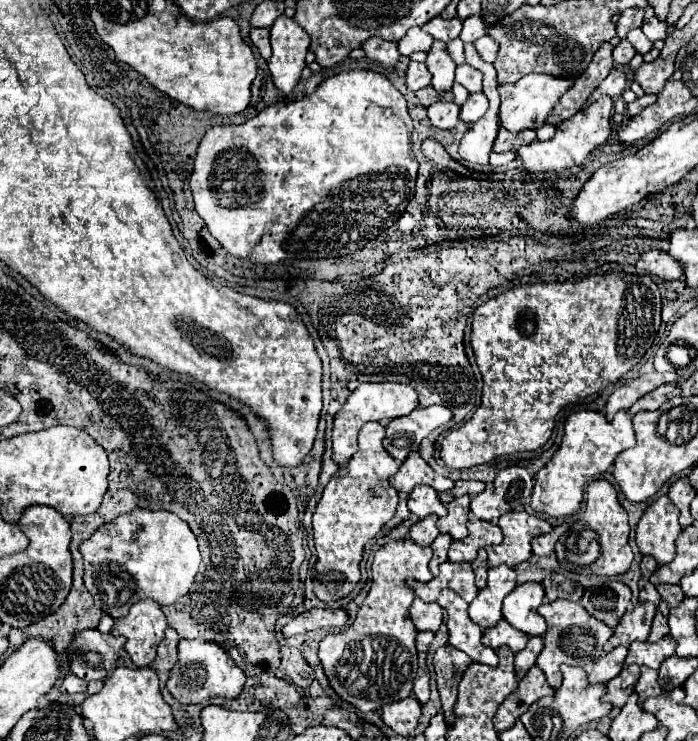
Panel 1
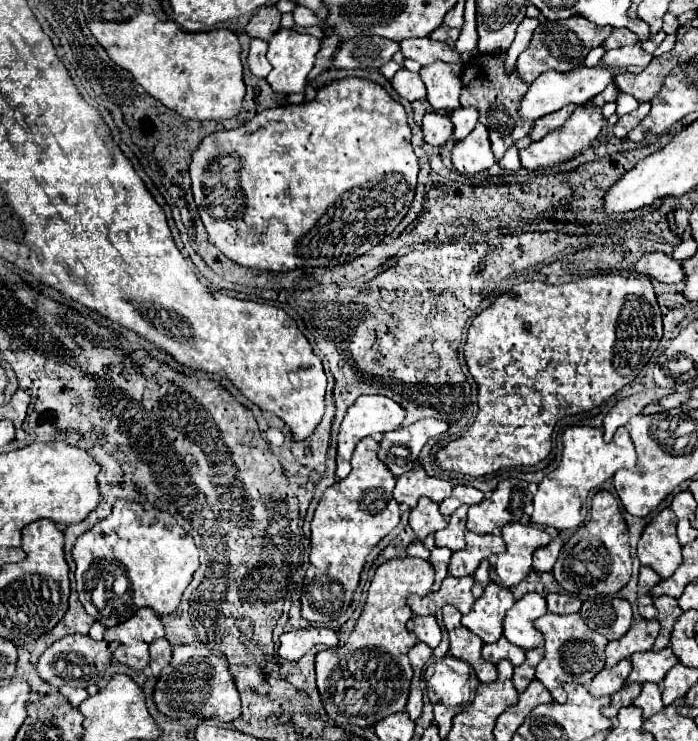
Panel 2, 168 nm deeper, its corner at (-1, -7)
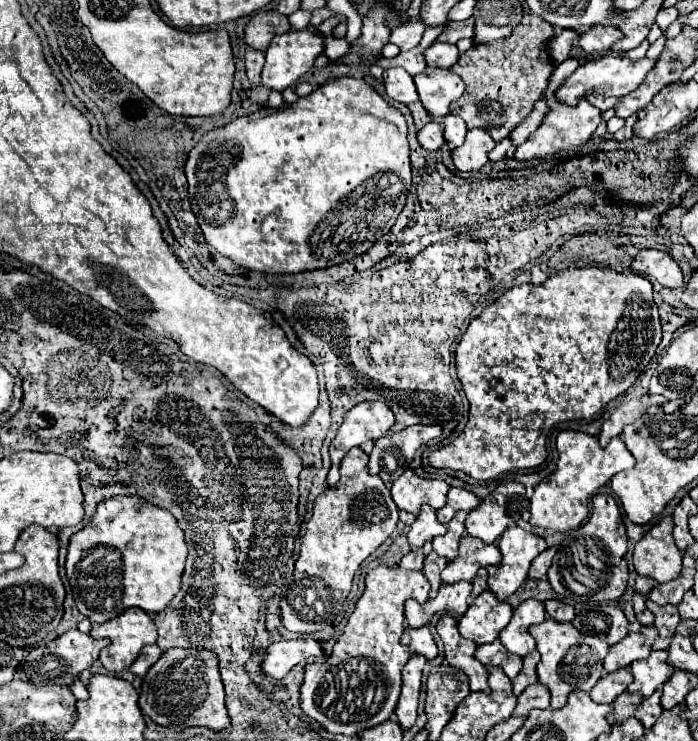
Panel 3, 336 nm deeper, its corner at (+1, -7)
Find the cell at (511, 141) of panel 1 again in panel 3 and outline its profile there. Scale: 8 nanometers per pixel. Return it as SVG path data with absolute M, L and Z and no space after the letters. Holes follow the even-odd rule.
M526 13L514 33L502 41L472 45L460 53L458 63L450 69L462 77L466 91L450 105L450 113L460 115L468 129L486 129L494 141L502 141L510 135L510 129L522 121L534 109L534 103L542 99L550 81L552 63L544 51L546 41L554 35L554 27L542 17Z

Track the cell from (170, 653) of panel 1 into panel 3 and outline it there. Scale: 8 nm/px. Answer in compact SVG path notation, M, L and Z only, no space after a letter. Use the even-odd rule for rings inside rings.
M146 645L146 647L140 651L138 659L132 663L130 671L132 671L134 675L138 675L138 677L144 677L146 671L160 659L160 655L162 655L162 649L158 649L158 645Z

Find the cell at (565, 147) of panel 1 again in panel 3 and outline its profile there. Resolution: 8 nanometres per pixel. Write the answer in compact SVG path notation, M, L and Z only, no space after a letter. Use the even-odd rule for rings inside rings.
M580 99L576 107L568 107L568 105L562 105L558 101L548 101L550 105L550 113L546 115L544 123L520 145L516 147L516 159L518 161L532 161L532 159L542 159L542 157L548 157L548 155L554 155L558 151L566 151L566 149L576 149L580 145L584 145L592 133L596 131L596 127L600 125L600 109L594 109L586 99Z

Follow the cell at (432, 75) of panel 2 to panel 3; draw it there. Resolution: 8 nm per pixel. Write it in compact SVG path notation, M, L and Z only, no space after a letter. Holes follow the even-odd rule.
M426 67L414 77L414 83L424 109L434 117L448 115L450 103L464 93L462 79L456 73L450 73L450 69Z

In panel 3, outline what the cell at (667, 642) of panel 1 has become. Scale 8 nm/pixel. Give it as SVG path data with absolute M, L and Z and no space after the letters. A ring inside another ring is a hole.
M656 651L648 659L634 661L630 665L634 681L630 683L630 693L640 693L650 697L654 691L662 689L662 685L672 677L674 667L666 661L666 651Z

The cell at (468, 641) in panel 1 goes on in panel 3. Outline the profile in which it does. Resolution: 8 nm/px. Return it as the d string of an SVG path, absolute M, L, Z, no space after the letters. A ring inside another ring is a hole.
M442 615L438 625L436 625L436 631L440 633L440 637L444 641L444 653L446 653L448 663L452 667L462 669L468 675L472 691L486 691L488 689L488 683L486 683L488 681L488 671L474 657L474 653L476 653L474 641L464 639L458 633L456 619L452 615Z

